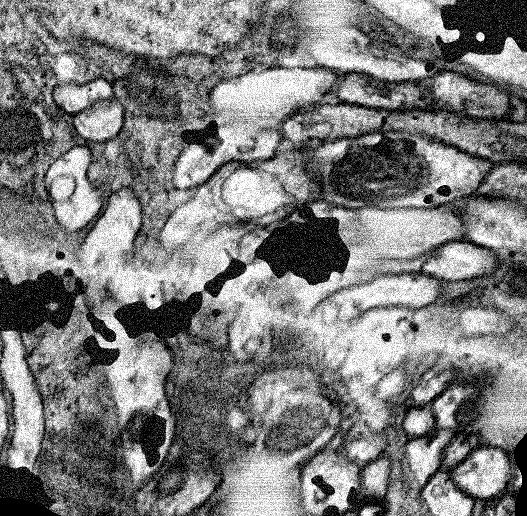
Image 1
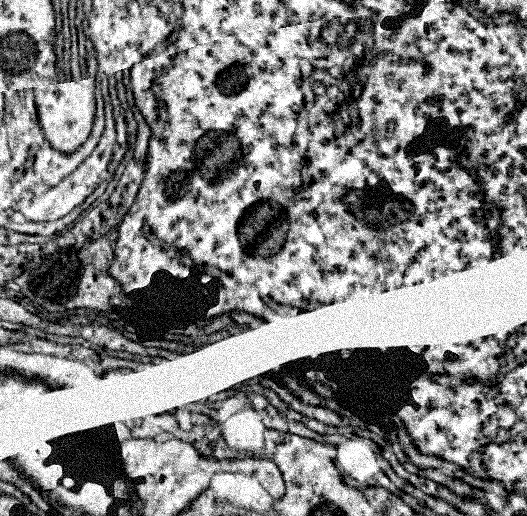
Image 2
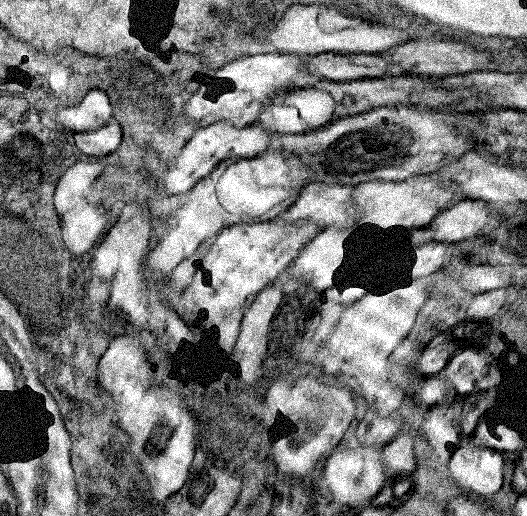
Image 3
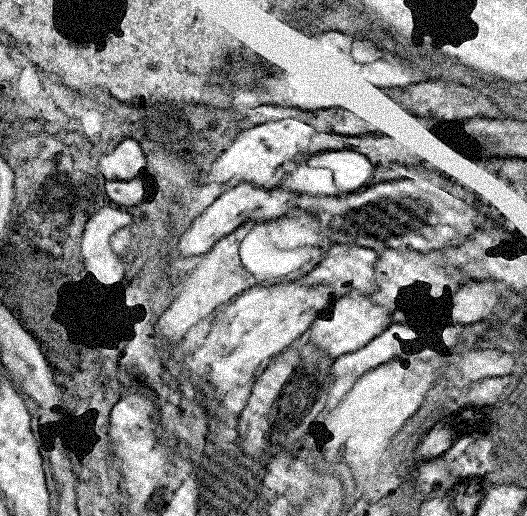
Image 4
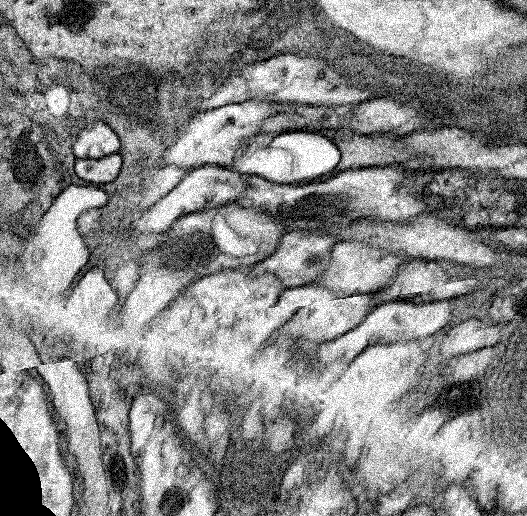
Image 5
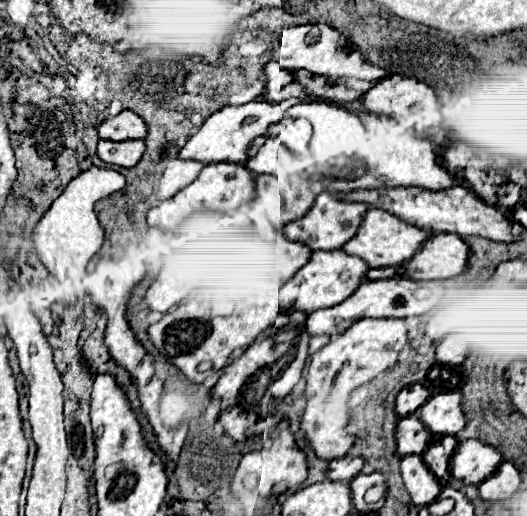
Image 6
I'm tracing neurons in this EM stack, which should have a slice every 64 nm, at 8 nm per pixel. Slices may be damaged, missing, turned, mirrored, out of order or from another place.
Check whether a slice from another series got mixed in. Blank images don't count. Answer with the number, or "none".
2

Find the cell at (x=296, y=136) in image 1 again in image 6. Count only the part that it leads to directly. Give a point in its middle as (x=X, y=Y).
(x=295, y=136)

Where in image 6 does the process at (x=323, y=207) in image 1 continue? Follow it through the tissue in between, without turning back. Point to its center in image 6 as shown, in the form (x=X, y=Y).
(x=330, y=224)

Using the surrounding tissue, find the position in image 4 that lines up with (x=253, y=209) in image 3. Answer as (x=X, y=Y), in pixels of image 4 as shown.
(x=278, y=268)

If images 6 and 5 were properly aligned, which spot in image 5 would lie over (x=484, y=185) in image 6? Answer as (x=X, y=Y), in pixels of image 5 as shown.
(x=443, y=209)

